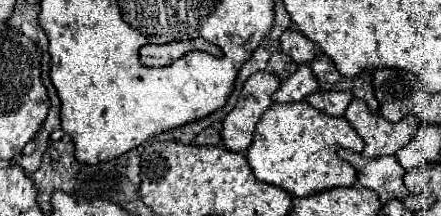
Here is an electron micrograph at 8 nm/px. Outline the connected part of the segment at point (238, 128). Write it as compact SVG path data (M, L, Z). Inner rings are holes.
M261 71L247 79L235 109L225 117L221 139L229 151L247 151L253 141L255 125L261 115L273 105L271 95L279 89L279 79L271 71Z

